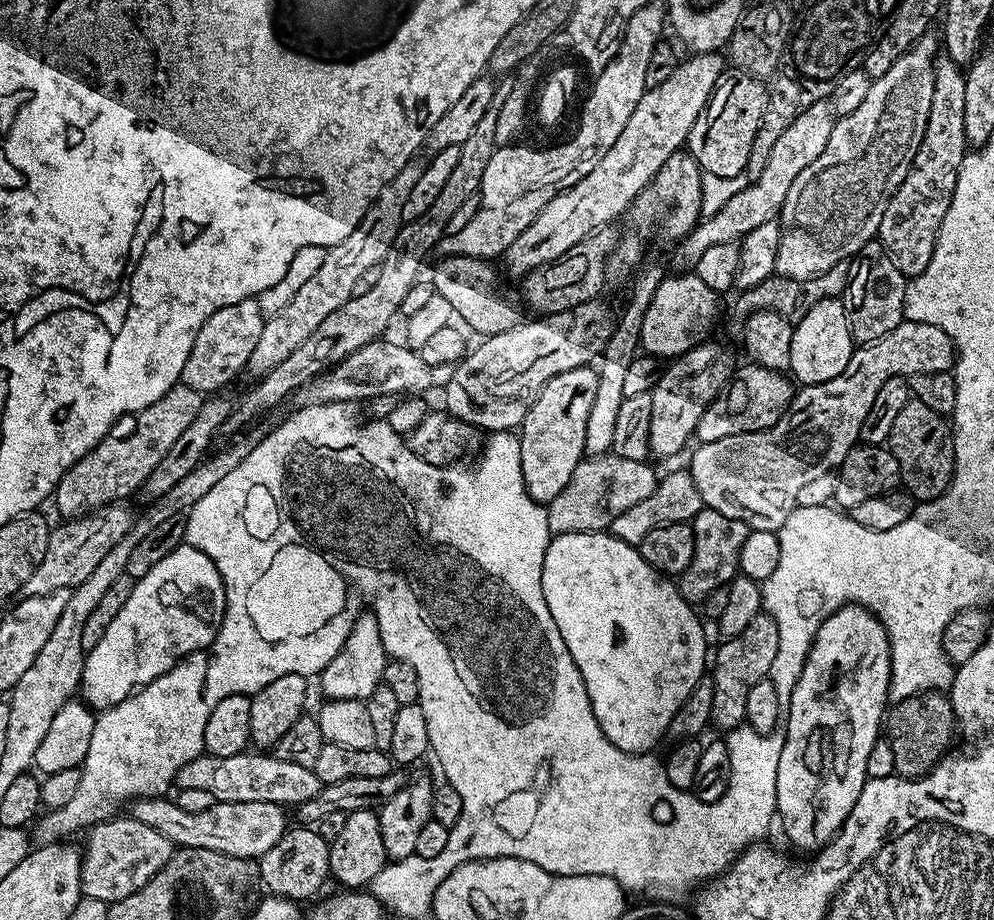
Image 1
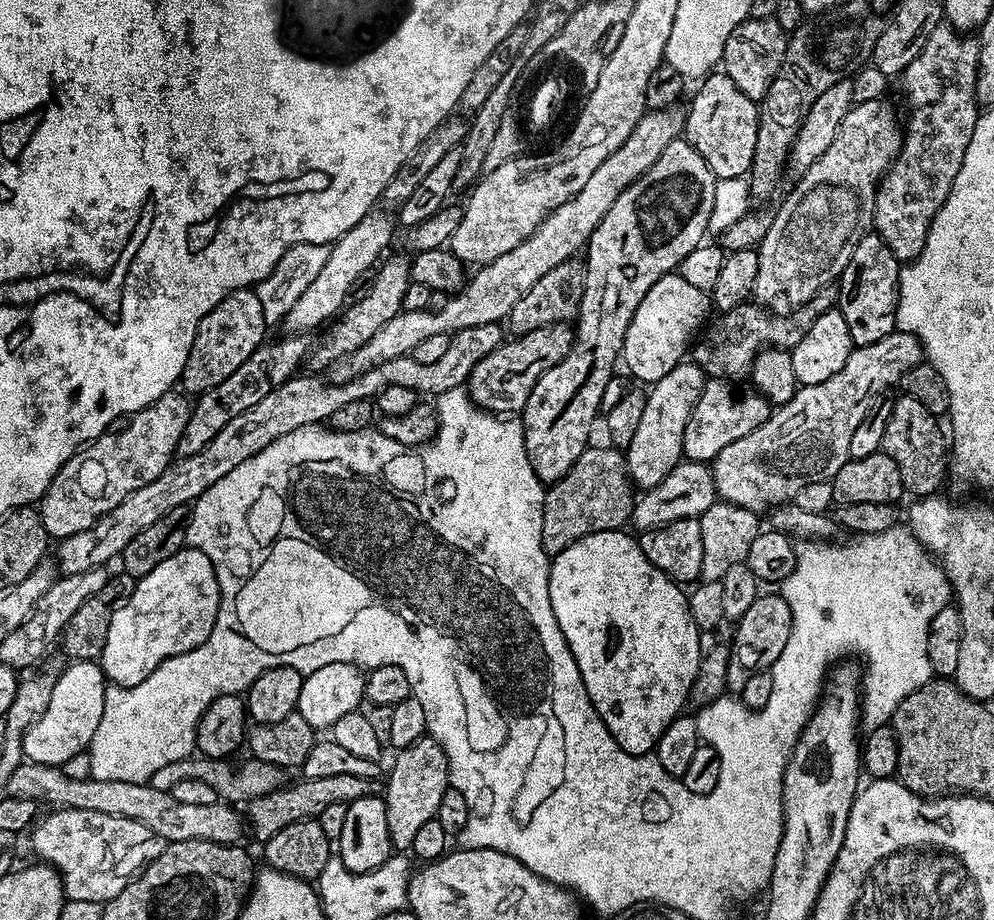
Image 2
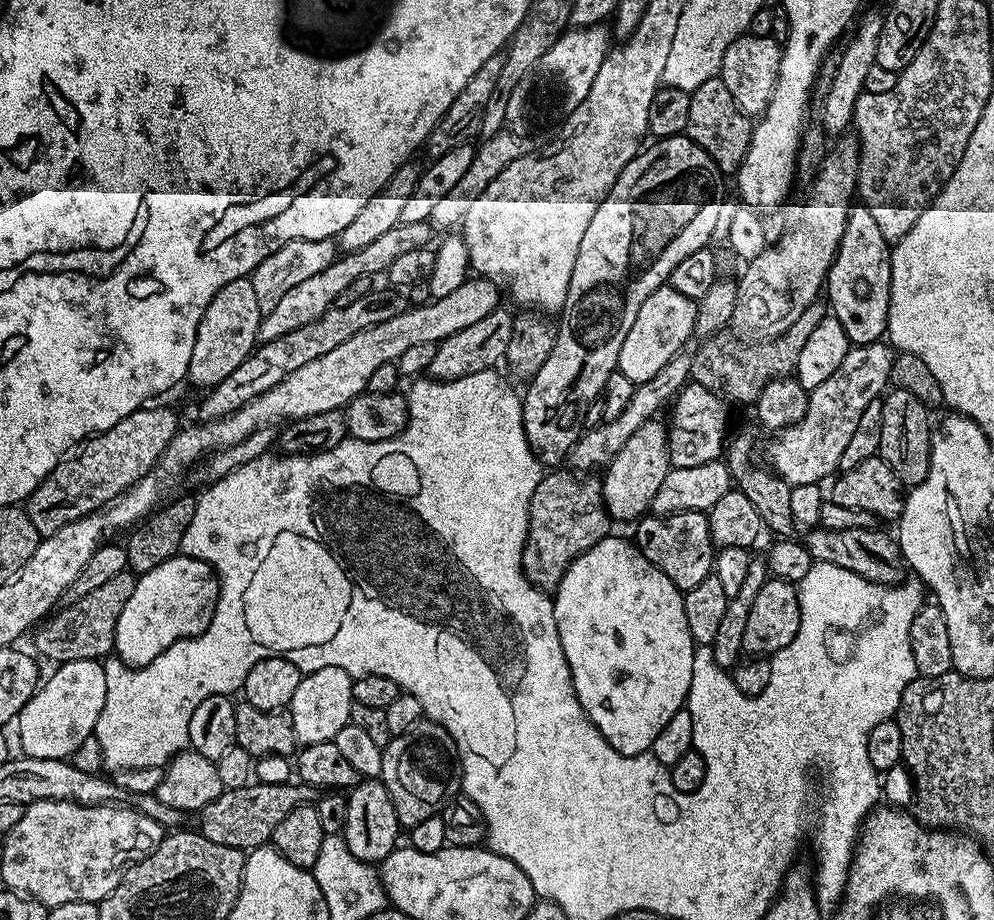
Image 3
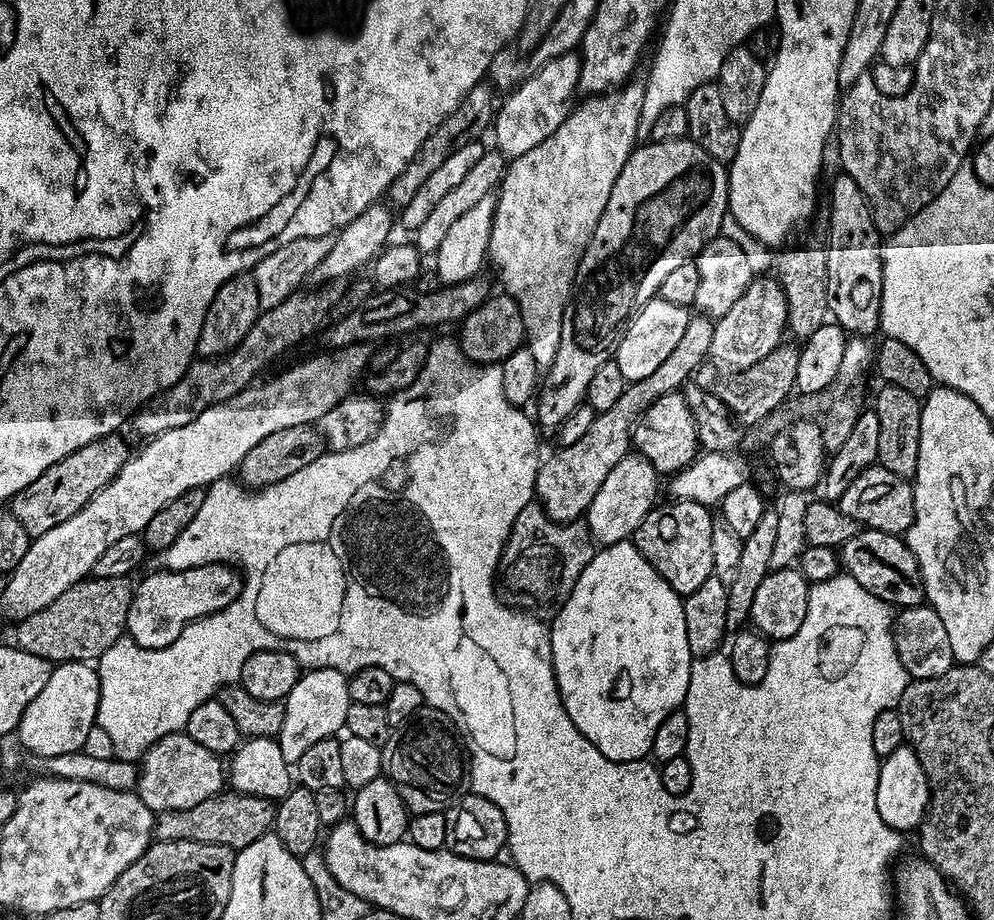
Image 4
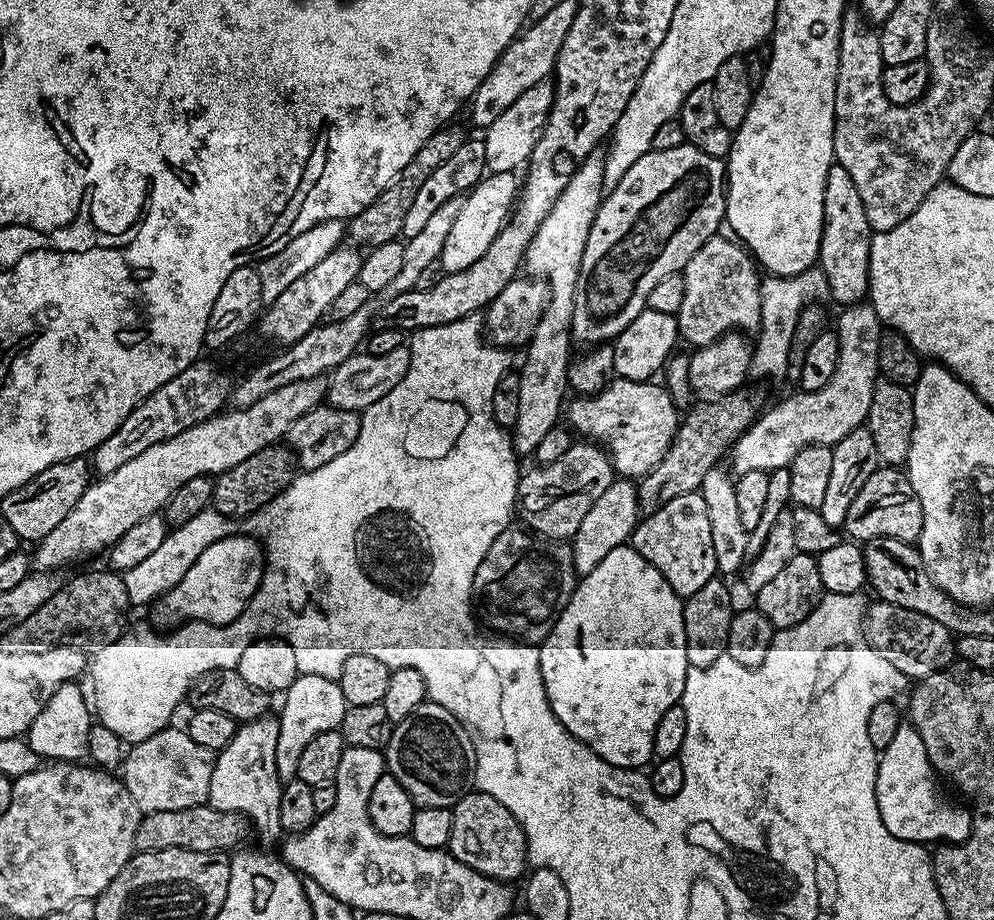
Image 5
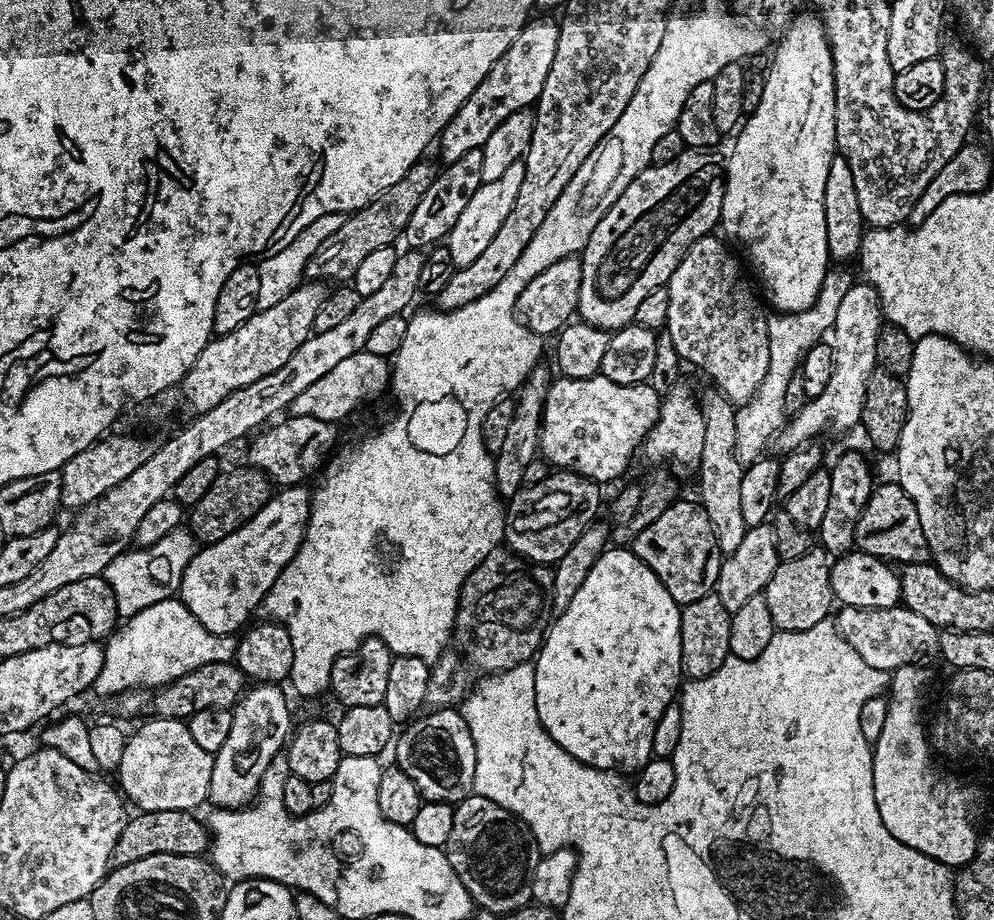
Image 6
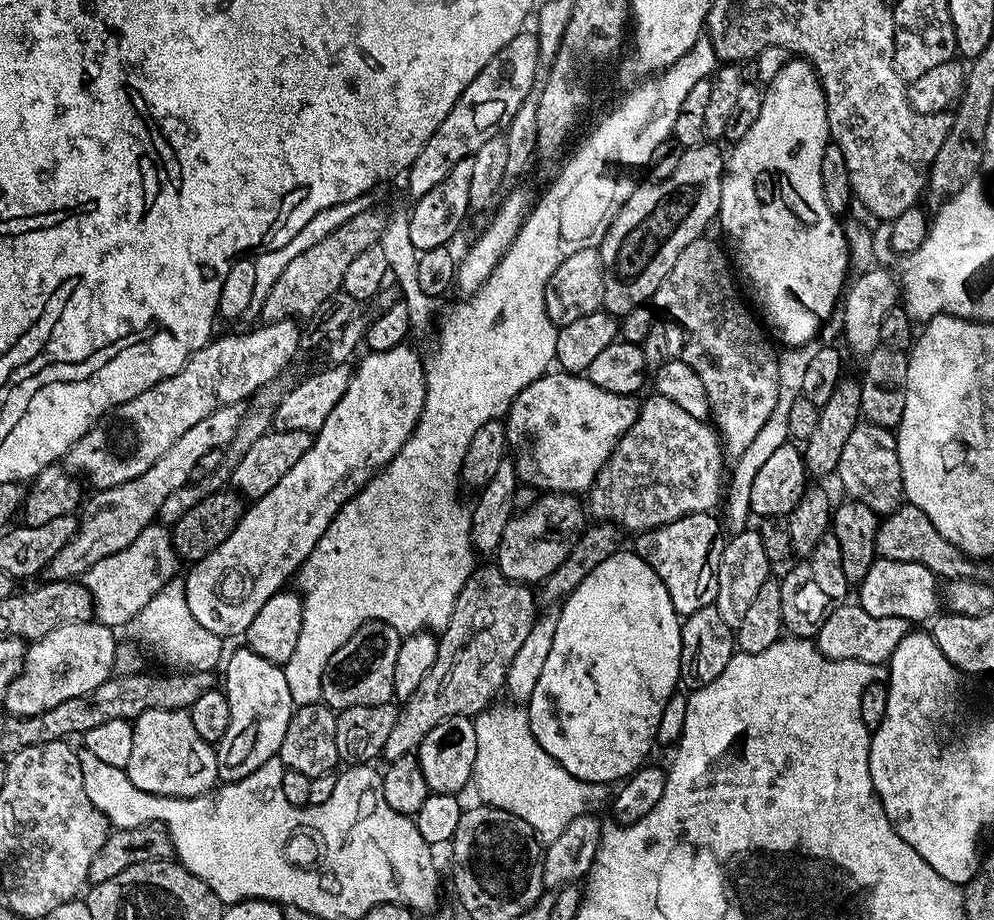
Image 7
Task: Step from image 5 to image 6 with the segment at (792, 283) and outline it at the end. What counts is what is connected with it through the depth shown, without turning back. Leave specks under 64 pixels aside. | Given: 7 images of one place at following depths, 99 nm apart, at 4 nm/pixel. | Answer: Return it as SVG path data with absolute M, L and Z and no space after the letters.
M843 265L829 267L826 278L820 287L818 298L806 311L771 313L767 320L767 338L769 339L769 363L766 374L758 390L751 399L736 410L736 448L737 456L743 464L759 459L766 444L783 428L785 417L786 387L792 374L799 369L805 354L818 344L832 329L835 315L843 295L856 283L856 277Z

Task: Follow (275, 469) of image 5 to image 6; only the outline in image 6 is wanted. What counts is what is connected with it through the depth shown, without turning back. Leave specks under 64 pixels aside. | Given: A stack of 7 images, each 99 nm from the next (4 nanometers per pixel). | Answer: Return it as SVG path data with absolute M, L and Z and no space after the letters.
M242 464L238 468L225 469L214 480L210 489L206 490L205 497L191 507L188 514L191 535L205 545L220 541L242 527L254 514L258 514L273 494L271 480L257 468Z

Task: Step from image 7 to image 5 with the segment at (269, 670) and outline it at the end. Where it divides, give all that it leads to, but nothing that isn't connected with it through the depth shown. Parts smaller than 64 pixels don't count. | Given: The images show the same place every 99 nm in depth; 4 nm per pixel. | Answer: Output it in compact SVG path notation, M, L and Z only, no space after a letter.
M266 715L256 720L247 721L243 723L236 731L234 738L226 745L220 752L217 753L214 771L211 774L210 780L210 794L208 795L208 803L212 808L218 810L226 810L227 812L240 812L246 816L252 823L253 831L258 832L258 836L262 840L268 840L273 836L274 839L281 841L284 836L284 831L281 826L281 818L279 817L279 803L281 802L281 790L283 788L283 781L277 773L277 742L280 737L280 723L277 717Z

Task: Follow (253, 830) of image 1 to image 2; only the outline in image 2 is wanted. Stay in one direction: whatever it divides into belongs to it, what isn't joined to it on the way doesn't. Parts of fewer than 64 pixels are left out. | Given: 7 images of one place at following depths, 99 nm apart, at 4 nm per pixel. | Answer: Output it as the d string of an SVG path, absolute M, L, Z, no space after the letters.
M25 762L10 774L10 778L2 785L3 791L10 796L30 798L37 805L49 804L49 809L73 808L74 810L94 810L98 814L110 814L114 818L134 818L134 822L142 822L142 826L150 826L154 834L158 834L165 842L190 842L205 840L219 844L235 845L236 840L246 832L246 820L235 812L228 802L217 802L210 806L197 806L178 802L172 793L154 790L151 782L106 782L91 778L66 778L63 767L50 764L34 764Z

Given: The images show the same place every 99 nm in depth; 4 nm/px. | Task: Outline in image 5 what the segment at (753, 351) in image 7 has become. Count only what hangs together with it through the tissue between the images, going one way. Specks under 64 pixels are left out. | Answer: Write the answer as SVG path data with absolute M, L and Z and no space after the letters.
M719 235L711 236L702 250L690 258L682 275L686 282L686 295L675 317L683 343L703 346L712 344L727 332L759 329L762 276L755 259L737 241Z

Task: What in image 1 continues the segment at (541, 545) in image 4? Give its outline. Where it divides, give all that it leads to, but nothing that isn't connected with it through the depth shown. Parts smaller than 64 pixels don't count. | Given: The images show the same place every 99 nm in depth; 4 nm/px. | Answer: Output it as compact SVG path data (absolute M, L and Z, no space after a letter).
M615 454L600 456L585 455L584 459L574 466L570 482L558 498L548 503L549 533L561 536L567 532L602 532L611 529L614 518L638 502L646 502L654 494L658 475L651 468L648 460L622 458Z

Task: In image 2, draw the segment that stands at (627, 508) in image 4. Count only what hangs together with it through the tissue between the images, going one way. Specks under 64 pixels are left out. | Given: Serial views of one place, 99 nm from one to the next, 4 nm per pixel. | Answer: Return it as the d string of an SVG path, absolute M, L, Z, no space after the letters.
M681 362L662 379L647 389L646 411L642 414L638 431L626 450L628 479L637 489L647 490L658 486L684 456L686 422L704 389L705 372L695 362Z

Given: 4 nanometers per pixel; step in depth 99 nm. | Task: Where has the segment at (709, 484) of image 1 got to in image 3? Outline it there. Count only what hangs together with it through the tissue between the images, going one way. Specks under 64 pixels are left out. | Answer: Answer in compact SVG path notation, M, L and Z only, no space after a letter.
M884 342L849 347L842 366L838 366L822 386L809 391L805 416L771 437L767 463L772 471L790 485L827 481L839 469L842 450L850 443L862 410L889 387L893 359L893 349Z

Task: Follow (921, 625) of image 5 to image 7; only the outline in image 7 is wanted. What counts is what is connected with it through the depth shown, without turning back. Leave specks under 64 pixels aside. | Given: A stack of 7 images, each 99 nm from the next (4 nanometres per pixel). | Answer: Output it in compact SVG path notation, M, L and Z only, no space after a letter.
M845 602L841 604L826 622L816 631L814 643L816 648L828 660L843 662L861 660L867 664L884 664L891 661L894 650L902 638L910 630L909 621L902 618L874 618L874 614L866 614L859 603Z

